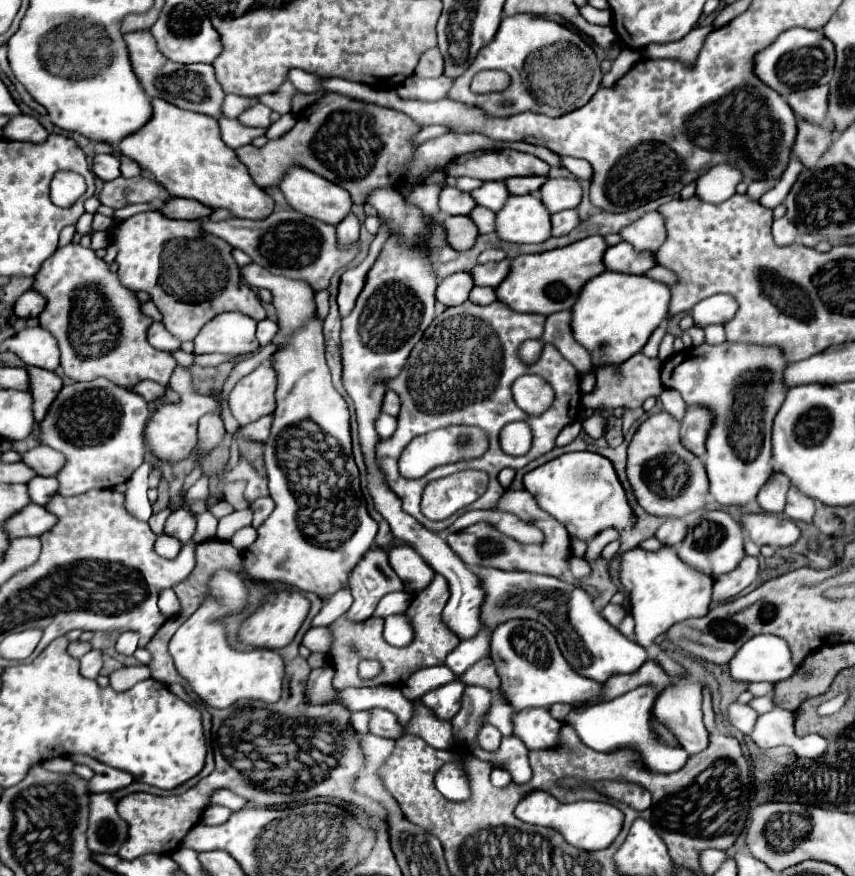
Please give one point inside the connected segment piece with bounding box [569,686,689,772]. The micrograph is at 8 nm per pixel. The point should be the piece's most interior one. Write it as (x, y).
(626, 721)

